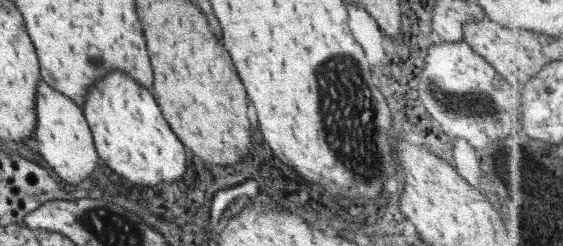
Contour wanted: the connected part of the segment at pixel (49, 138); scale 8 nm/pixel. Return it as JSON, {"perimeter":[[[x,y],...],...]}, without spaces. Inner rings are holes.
{"perimeter":[[[43,79],[39,81],[35,97],[38,119],[32,141],[35,151],[40,153],[63,182],[77,185],[85,181],[95,171],[99,156],[83,110],[73,100],[43,82]]]}

